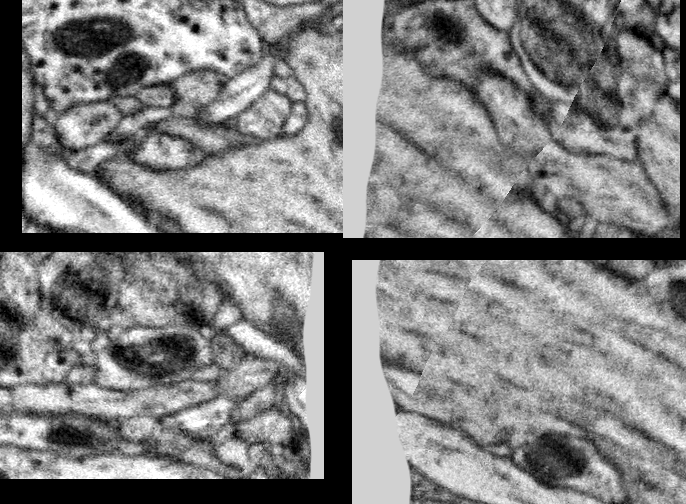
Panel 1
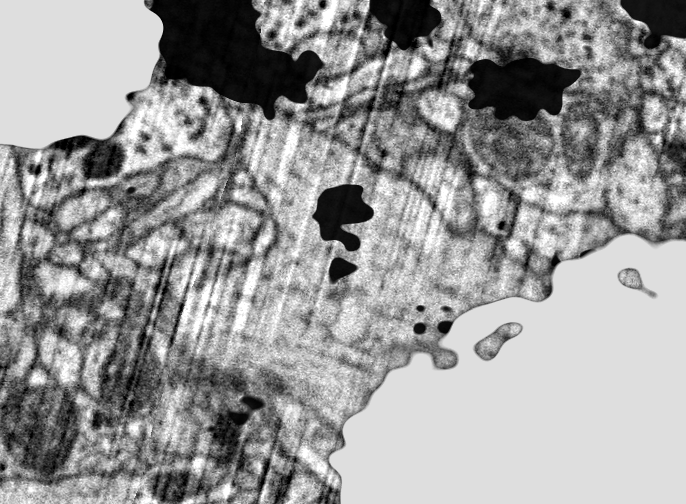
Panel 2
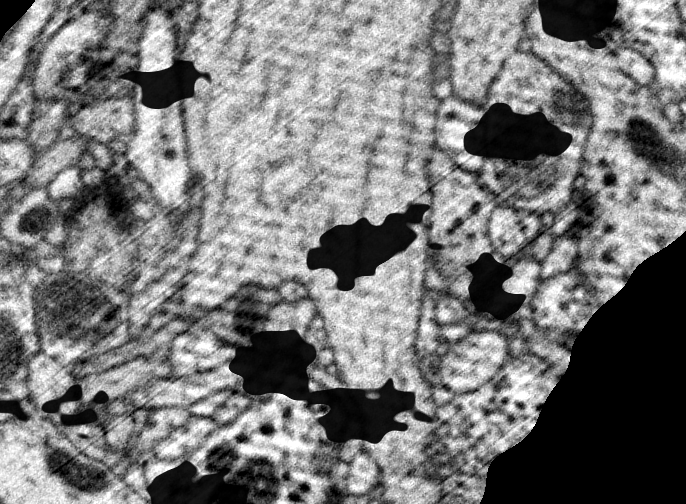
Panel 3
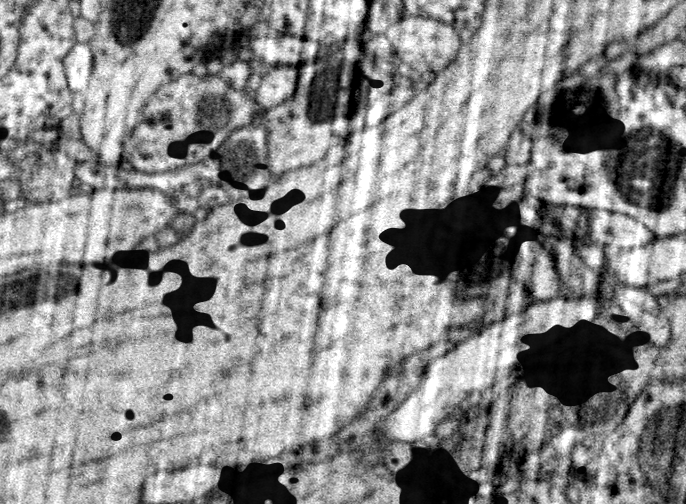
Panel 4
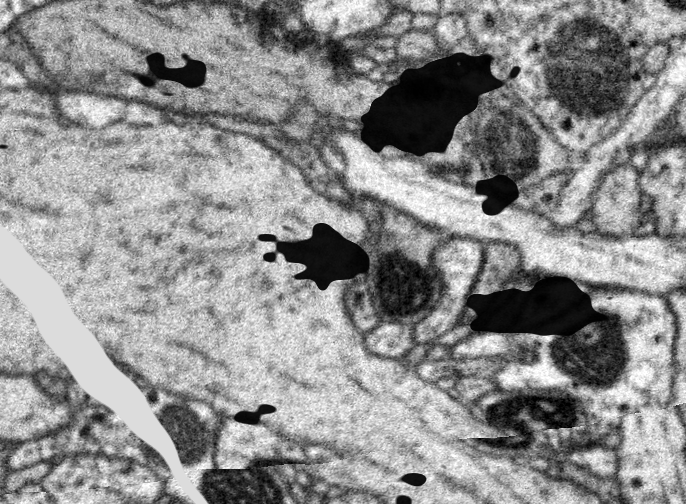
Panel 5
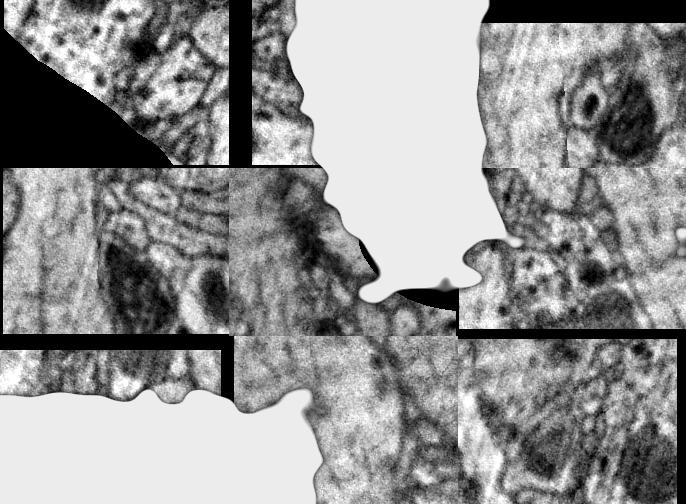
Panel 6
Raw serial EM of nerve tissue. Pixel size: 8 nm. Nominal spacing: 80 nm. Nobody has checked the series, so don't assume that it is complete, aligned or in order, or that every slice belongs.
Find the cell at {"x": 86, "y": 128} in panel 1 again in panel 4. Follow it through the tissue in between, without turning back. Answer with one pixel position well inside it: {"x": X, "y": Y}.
{"x": 625, "y": 233}

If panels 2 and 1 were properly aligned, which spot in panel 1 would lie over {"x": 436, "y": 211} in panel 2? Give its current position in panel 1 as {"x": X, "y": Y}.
{"x": 486, "y": 112}

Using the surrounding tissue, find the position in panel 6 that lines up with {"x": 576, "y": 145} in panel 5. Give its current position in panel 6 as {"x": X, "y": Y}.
{"x": 592, "y": 498}

